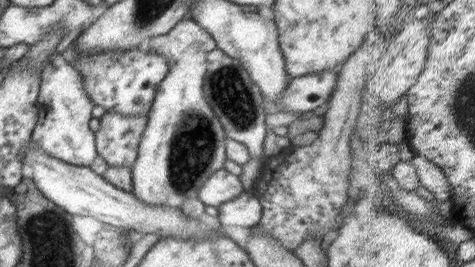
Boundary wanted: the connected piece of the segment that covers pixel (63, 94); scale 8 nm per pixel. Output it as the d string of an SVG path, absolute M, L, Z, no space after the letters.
M55 53L41 71L38 94L40 113L32 132L31 143L35 144L37 150L43 150L67 164L90 167L98 155L95 134L89 127L95 104L81 85L81 74L68 63L62 53Z

